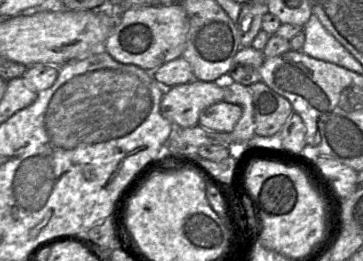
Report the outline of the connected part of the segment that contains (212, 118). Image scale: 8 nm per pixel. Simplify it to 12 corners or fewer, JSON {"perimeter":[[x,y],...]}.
{"perimeter":[[220,101],[201,113],[198,125],[231,133],[240,106]]}

